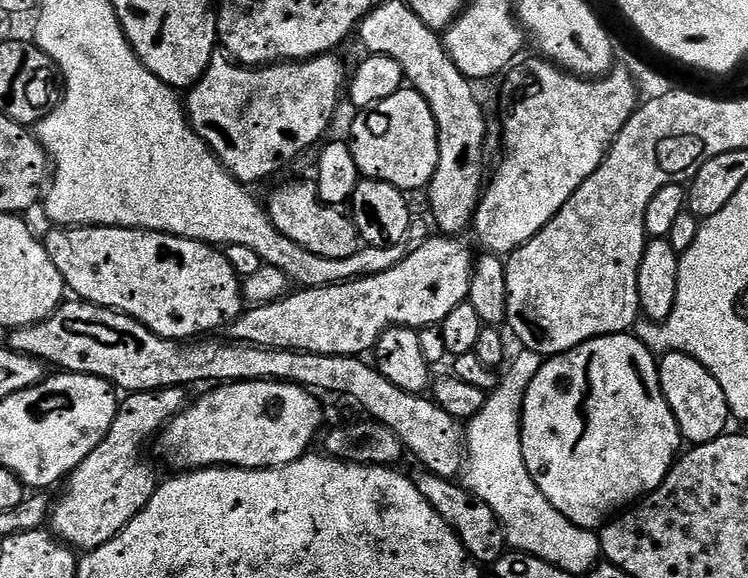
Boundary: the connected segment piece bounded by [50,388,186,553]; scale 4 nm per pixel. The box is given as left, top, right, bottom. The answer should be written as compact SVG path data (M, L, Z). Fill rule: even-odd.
M155 388L149 392L130 392L119 401L118 411L106 438L98 442L98 446L75 468L63 481L59 489L60 497L55 497L50 517L50 531L57 540L63 540L69 548L81 553L92 552L98 546L106 546L110 538L114 538L135 518L150 502L156 493L158 479L152 464L144 460L144 443L148 439L163 432L164 425L180 415L186 407L184 388Z

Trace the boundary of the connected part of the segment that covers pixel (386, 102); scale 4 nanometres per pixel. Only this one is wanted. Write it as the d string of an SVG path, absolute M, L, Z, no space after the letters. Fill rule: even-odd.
M405 86L399 92L390 94L390 98L382 98L382 102L371 104L355 115L350 143L361 177L365 180L390 182L390 186L405 194L413 194L419 188L420 191L427 189L428 183L434 178L434 170L438 170L438 130L426 98L422 98L422 94L418 94L415 88Z

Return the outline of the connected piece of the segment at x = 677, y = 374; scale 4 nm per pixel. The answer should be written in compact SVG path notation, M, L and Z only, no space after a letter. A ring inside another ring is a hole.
M681 352L663 353L659 357L658 367L662 394L678 422L681 437L689 445L695 446L725 435L727 428L724 427L727 426L728 420L730 421L730 413L726 394L722 394L722 386L718 386L714 374L710 374L710 370L702 366L702 362Z

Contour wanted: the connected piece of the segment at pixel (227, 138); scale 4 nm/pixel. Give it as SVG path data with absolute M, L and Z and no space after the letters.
M224 54L213 55L203 78L192 85L187 93L188 121L198 138L202 138L206 146L212 148L212 153L219 158L224 169L241 184L253 186L259 180L274 175L279 168L286 167L291 160L298 159L307 148L315 149L325 139L324 131L332 124L336 103L340 96L342 100L342 89L346 84L346 72L344 76L336 58L329 54L314 56L310 60L252 67L241 66Z

